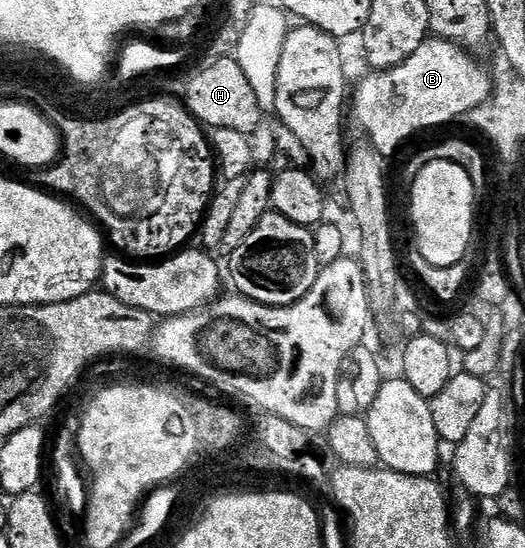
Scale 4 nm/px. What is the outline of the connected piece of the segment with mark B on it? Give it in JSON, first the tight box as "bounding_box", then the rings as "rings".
{"bounding_box":[351,39,494,157],"rings":[[[426,39],[403,65],[390,71],[373,71],[351,95],[351,119],[365,130],[364,138],[383,157],[405,143],[416,131],[441,127],[460,115],[468,116],[489,101],[494,82],[490,72],[476,63],[474,56],[446,39]]]}

